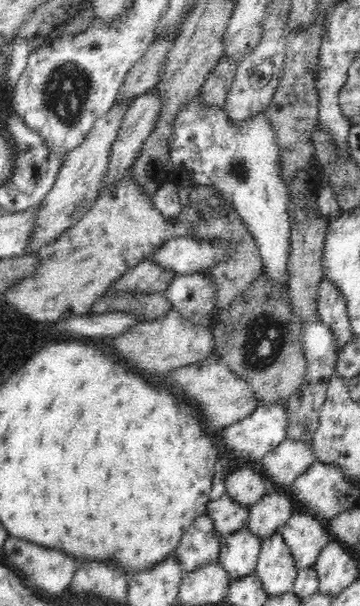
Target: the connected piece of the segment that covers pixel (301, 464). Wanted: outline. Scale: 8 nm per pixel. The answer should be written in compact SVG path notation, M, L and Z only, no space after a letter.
M287 436L274 450L267 452L261 458L257 463L258 468L265 477L268 476L271 480L274 480L274 484L291 486L317 460L310 442L310 440L294 440Z

